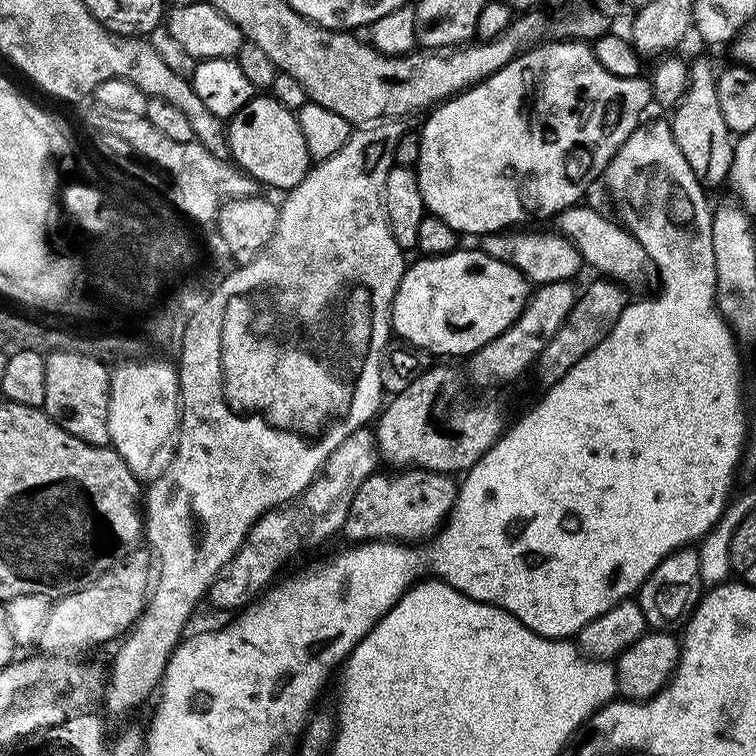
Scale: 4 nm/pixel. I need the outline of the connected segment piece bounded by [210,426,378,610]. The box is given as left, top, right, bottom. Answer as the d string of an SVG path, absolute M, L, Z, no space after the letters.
M365 426L354 430L334 454L330 454L328 463L324 465L323 474L313 480L310 487L301 496L285 504L283 508L275 508L272 512L267 512L248 531L248 536L244 539L244 544L226 562L226 566L220 571L215 582L210 589L210 600L216 608L236 608L240 610L245 607L253 598L259 597L277 579L276 571L287 562L291 556L296 556L299 552L304 552L307 548L316 548L319 544L327 542L331 536L339 537L346 522L346 514L350 512L350 502L354 502L354 494L358 494L358 486L366 482L376 471L378 465L378 453L376 451L376 434L371 427Z

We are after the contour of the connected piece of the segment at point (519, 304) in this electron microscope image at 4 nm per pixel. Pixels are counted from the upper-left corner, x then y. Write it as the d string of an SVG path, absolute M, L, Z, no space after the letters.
M455 250L442 256L424 256L409 263L404 277L394 294L392 303L392 330L401 336L405 345L421 353L433 352L436 358L461 356L467 358L478 351L486 342L498 338L521 314L530 299L530 281L517 268L488 256L482 250L462 252Z

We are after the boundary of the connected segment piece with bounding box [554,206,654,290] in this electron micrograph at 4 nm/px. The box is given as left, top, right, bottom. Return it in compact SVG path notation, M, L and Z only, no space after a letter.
M577 206L568 208L565 212L555 217L554 224L560 235L571 240L580 251L581 261L592 268L597 268L601 277L615 280L617 284L624 285L625 289L640 288L648 279L653 279L654 265L652 259L646 254L642 242L638 242L627 227L615 224L607 220L600 212L592 208Z

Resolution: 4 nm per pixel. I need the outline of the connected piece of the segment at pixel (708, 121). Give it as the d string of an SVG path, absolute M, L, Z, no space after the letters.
M708 61L692 62L687 91L671 113L672 118L670 117L674 142L678 144L678 149L705 190L720 188L724 183L729 183L736 158L734 133L726 126L722 110L718 110L716 78L717 73L712 72L712 66Z

